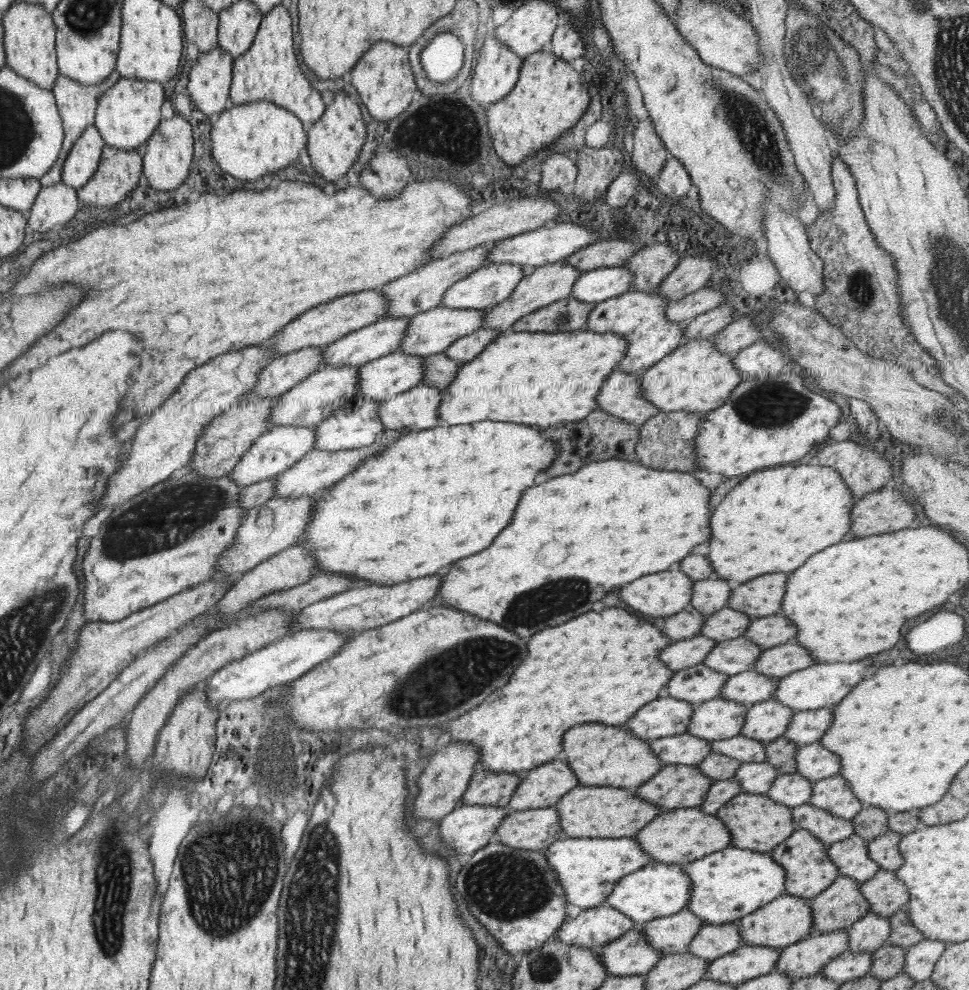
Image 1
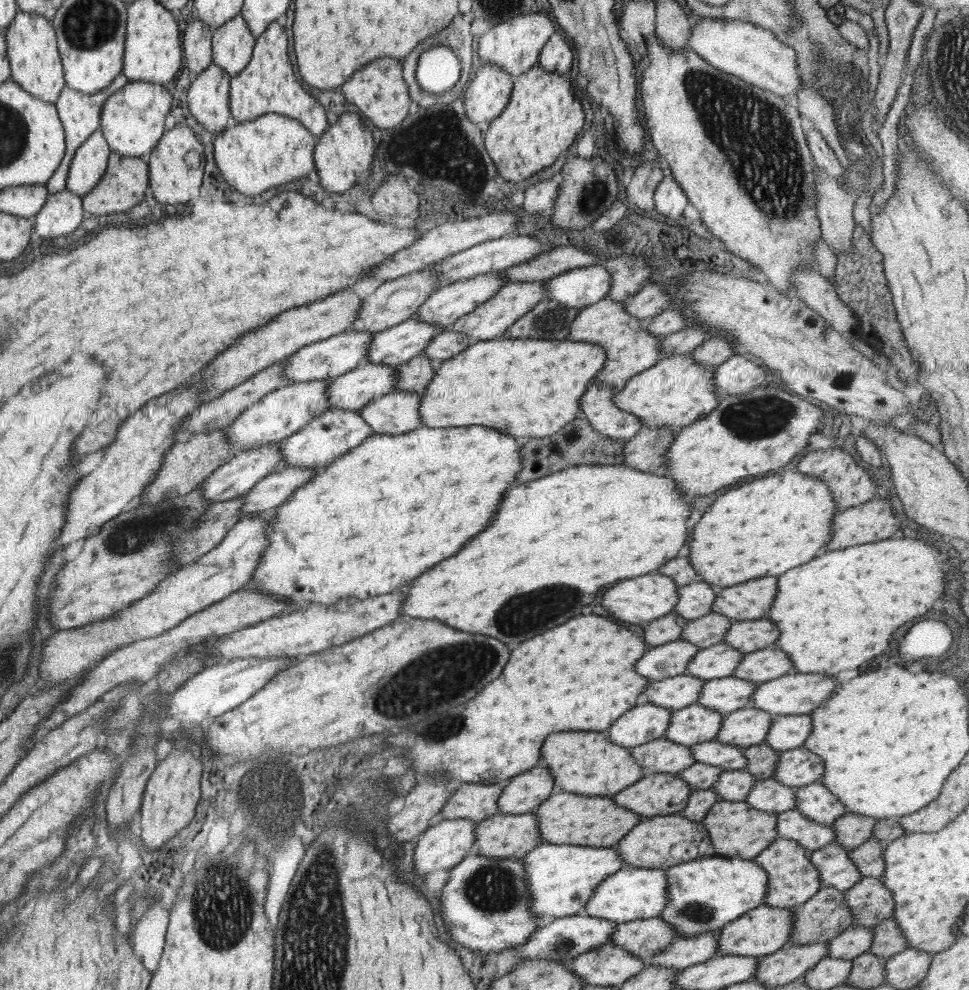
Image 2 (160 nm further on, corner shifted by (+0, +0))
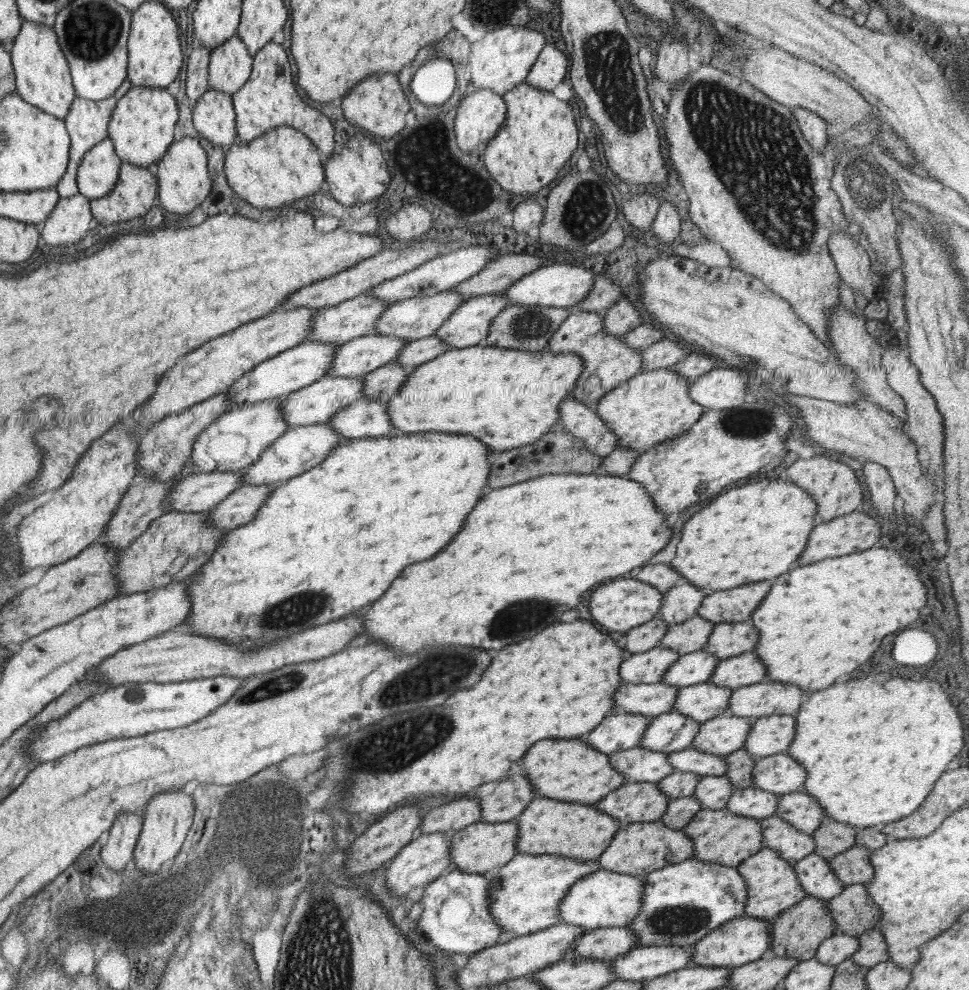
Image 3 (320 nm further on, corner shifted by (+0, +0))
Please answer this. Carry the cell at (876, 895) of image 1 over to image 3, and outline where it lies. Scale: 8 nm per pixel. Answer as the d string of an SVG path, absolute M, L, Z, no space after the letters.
M849 884L841 889L839 894L828 900L828 913L835 922L835 933L858 938L868 929L876 927L881 918L878 906L867 896L864 884Z

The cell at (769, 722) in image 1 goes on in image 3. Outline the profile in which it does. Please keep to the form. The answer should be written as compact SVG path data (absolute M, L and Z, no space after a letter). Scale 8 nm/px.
M726 713L717 715L699 725L689 747L721 757L735 752L743 747L751 720Z

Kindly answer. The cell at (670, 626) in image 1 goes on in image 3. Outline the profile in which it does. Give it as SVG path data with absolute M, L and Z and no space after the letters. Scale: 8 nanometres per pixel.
M654 616L651 620L623 633L625 644L622 650L625 650L626 654L629 652L627 655L633 655L657 647L660 638L666 633L667 626L659 616Z

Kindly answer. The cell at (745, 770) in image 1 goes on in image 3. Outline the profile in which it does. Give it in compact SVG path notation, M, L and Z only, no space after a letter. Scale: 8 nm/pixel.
M725 775L701 777L695 785L692 797L697 799L701 809L724 808L733 788Z

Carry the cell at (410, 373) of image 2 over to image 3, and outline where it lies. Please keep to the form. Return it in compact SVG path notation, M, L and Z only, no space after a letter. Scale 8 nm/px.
M394 361L378 366L371 372L360 375L363 399L387 401L404 383L413 367L399 366Z

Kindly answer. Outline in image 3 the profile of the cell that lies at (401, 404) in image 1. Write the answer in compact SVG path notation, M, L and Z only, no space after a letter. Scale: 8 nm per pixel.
M359 398L357 401L352 401L346 407L334 412L326 422L337 435L345 439L369 439L374 437L392 436L395 431L392 428L389 417L386 411L386 401L369 400Z

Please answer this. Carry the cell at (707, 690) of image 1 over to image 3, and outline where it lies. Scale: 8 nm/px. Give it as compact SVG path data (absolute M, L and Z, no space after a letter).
M662 682L653 684L622 683L612 694L613 713L639 714L654 717L661 713L669 713L673 708L676 686Z

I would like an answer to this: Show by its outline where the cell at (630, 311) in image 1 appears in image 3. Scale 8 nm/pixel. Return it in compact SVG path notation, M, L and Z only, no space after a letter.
M573 311L553 332L545 346L549 352L570 352L582 360L583 370L566 396L589 407L593 407L606 392L619 383L636 375L641 364L639 349L629 348L622 336L607 334L602 328L602 314Z

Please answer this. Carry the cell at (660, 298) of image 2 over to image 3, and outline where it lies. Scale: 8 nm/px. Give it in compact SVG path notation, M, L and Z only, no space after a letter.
M621 298L602 313L603 330L613 336L624 336L641 324L642 316L633 307L634 302Z

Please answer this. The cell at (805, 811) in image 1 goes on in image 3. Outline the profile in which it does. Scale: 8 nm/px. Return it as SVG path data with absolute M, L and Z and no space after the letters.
M769 815L759 820L761 846L774 850L783 860L794 862L812 853L814 842L809 834L799 832L778 816Z

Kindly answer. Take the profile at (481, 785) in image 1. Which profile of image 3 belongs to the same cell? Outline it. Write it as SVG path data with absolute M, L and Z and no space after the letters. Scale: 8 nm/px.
M457 796L453 801L448 801L430 809L425 816L420 818L420 832L431 834L432 832L458 831L463 827L479 821L480 808L473 798Z

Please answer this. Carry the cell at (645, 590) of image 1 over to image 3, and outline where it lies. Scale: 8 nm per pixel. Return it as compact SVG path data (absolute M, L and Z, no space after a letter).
M621 578L595 588L587 598L587 608L589 608L589 616L601 628L624 633L656 616L661 606L661 597L662 594L659 594L650 584Z

